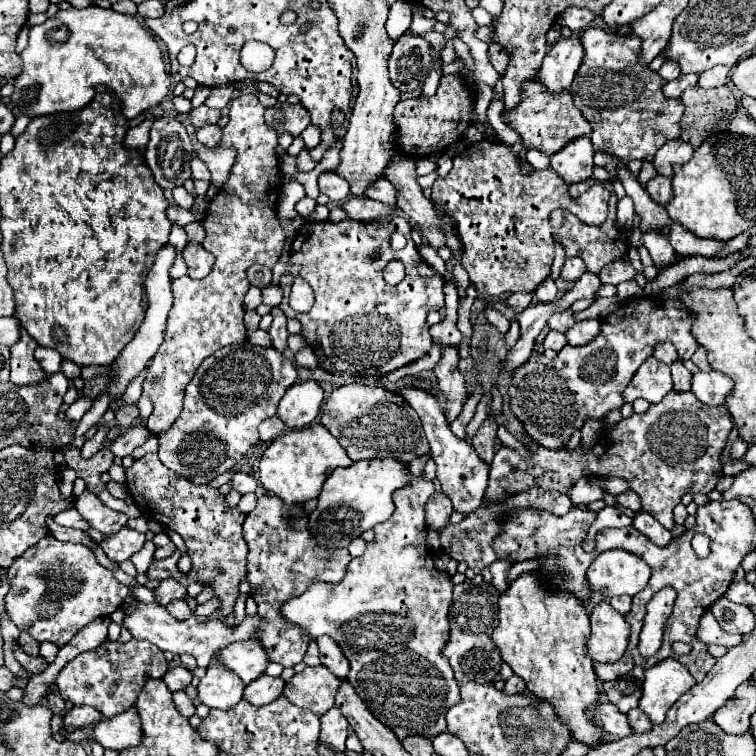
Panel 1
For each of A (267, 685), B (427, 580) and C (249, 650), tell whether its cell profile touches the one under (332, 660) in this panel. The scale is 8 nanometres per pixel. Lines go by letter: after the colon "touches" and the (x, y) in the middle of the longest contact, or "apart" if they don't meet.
A: apart
B: touches (340, 648)
C: apart

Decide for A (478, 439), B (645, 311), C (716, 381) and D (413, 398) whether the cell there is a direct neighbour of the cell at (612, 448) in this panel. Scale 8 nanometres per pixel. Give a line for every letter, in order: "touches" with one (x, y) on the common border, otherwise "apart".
A: touches (494, 455)
B: touches (545, 446)
C: touches (704, 403)
D: touches (487, 484)

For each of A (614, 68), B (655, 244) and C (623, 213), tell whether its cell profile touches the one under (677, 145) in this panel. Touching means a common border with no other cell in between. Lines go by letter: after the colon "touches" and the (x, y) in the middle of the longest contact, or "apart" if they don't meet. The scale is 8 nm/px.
A: touches (663, 144)
B: apart
C: apart

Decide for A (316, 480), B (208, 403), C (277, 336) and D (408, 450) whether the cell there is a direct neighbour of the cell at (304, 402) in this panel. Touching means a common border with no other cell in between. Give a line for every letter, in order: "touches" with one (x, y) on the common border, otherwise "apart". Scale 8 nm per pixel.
A: touches (302, 427)
B: touches (282, 396)
C: apart
D: touches (321, 407)

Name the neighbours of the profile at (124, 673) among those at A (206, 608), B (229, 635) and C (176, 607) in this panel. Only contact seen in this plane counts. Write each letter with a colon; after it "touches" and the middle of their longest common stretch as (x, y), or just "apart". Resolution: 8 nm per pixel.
A: apart
B: touches (150, 642)
C: apart

